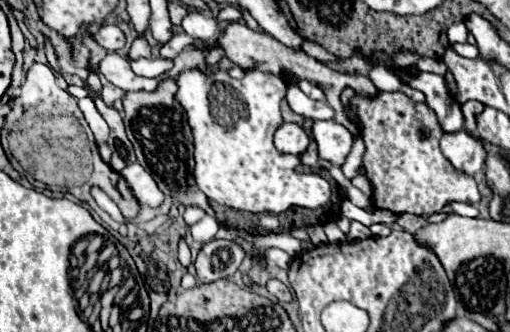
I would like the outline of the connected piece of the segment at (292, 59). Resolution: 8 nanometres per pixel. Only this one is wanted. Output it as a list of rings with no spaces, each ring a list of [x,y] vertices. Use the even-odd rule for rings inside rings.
[[[241,22],[229,24],[229,26],[225,28],[225,32],[223,32],[223,36],[221,36],[219,40],[215,40],[215,46],[223,48],[225,54],[227,54],[227,58],[229,58],[233,64],[237,64],[237,66],[241,66],[241,68],[245,68],[245,70],[261,70],[261,72],[269,72],[269,74],[275,74],[275,76],[281,76],[281,78],[283,78],[285,74],[291,74],[293,80],[289,82],[289,86],[301,82],[301,80],[309,80],[311,84],[317,84],[317,86],[325,92],[329,106],[335,110],[335,118],[333,118],[333,120],[339,122],[339,124],[343,124],[343,126],[347,126],[353,136],[357,136],[359,128],[347,120],[345,108],[343,108],[343,104],[341,104],[341,100],[339,100],[341,92],[349,86],[349,88],[353,88],[359,96],[377,96],[377,94],[379,94],[379,88],[371,82],[371,78],[367,78],[367,76],[357,76],[357,74],[343,74],[343,72],[331,70],[329,66],[317,62],[315,58],[307,56],[305,52],[291,50],[291,48],[283,46],[281,42],[277,42],[275,38],[271,38],[271,36],[267,36],[267,34],[261,34],[261,32],[255,32],[255,30],[247,28],[247,26],[241,24]]]

